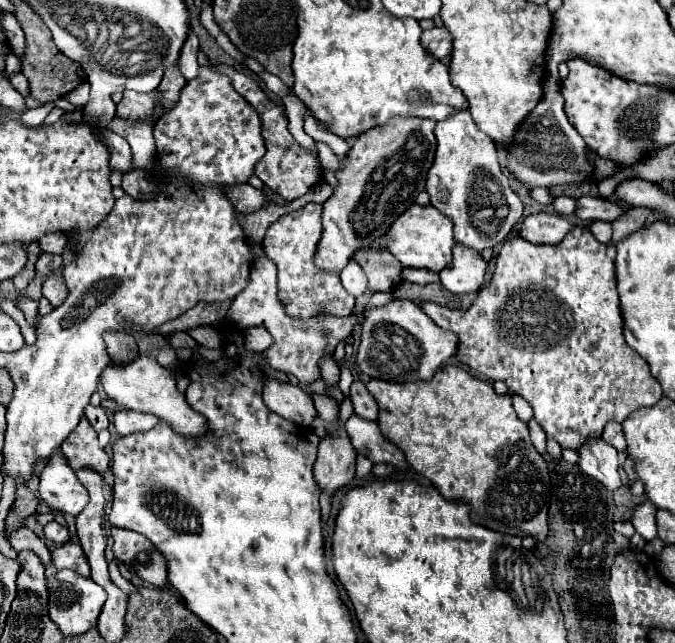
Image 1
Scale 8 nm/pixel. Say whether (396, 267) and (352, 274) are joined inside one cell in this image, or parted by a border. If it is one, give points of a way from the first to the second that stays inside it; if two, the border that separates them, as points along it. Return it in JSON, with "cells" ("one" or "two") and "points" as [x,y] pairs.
{"cells":"two","points":[[351,260],[355,261],[355,263],[358,263],[361,266],[361,269],[363,269],[364,274],[367,276],[368,279],[368,289]]}

